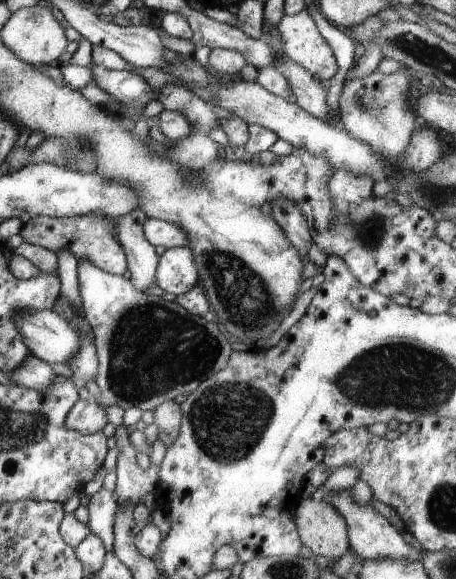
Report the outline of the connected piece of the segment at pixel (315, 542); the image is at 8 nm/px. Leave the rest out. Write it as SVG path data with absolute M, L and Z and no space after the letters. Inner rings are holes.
M317 496L298 503L296 524L301 543L310 547L314 556L320 555L336 561L350 549L344 518L329 504L320 501Z

